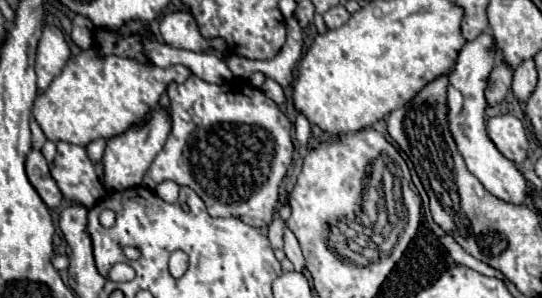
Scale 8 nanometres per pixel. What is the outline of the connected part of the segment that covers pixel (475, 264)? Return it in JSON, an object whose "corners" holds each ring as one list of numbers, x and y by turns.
{"corners":[[448,233,446,235,442,235,440,237,440,241,442,241,442,245,448,249,448,255,456,261,456,263,460,263,460,265,466,265,466,267,470,267,470,269,476,269,476,271,480,271,480,273,484,273,484,275,490,275,490,277,498,277,498,279,506,279,500,271,494,271,492,267,486,267,486,263,482,263,482,261,478,261,478,259,474,259,472,255,468,255]]}

